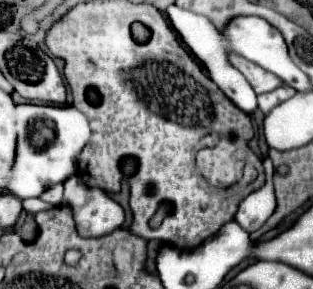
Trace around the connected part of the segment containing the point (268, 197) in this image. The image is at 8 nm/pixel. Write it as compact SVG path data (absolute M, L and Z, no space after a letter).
M268 177L266 185L254 193L250 193L238 207L236 213L236 221L240 223L242 229L246 229L248 233L260 229L268 217L274 213L276 209L276 199L274 199L274 187L272 187L272 179Z

